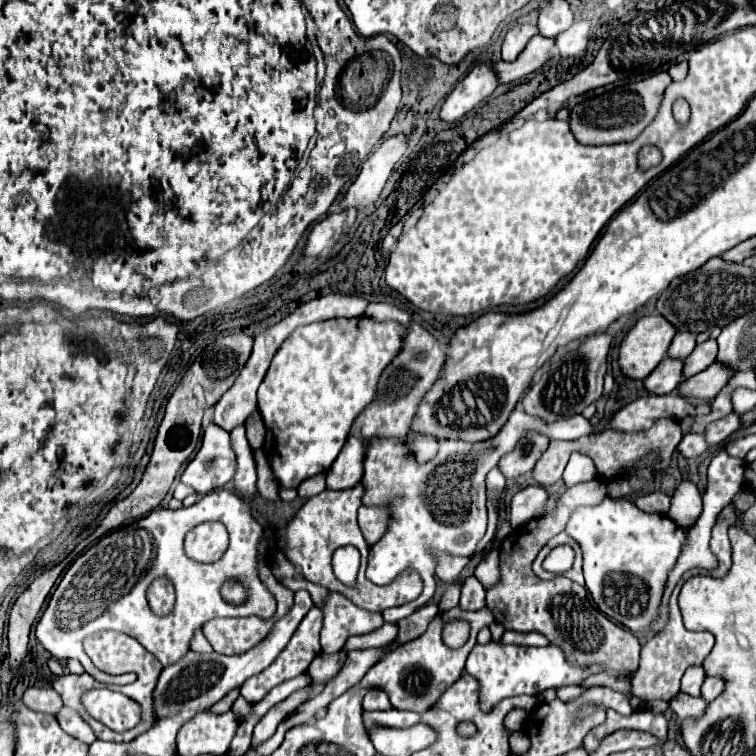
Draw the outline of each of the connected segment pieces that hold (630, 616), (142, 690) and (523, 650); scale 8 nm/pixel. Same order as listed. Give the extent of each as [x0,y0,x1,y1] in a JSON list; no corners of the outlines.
[[565,499,687,633],[83,631,163,743],[465,643,601,711]]

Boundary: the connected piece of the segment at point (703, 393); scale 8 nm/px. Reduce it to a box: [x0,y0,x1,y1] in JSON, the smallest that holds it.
[679,361,735,399]

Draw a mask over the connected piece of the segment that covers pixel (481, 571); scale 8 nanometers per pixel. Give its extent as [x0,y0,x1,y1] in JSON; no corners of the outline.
[475,551,501,589]

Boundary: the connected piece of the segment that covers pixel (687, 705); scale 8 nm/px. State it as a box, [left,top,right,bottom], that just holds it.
[669,691,707,719]

